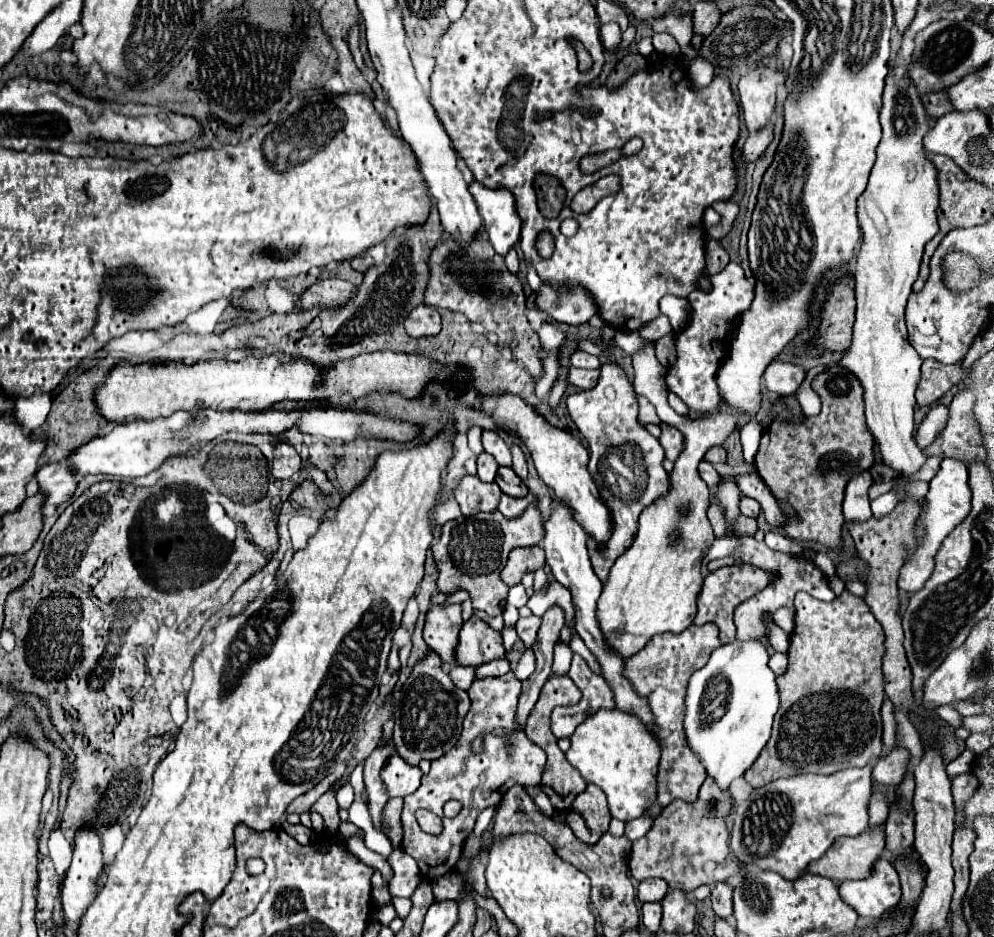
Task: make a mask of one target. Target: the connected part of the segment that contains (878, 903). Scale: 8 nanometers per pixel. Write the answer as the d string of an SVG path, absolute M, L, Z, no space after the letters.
M880 857L874 863L870 877L858 881L842 881L838 893L846 905L850 905L860 917L874 919L896 907L900 901L900 881L894 865Z

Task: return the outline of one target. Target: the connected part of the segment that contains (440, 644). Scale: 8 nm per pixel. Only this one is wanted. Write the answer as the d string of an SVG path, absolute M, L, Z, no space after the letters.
M460 603L452 605L430 605L424 623L424 641L434 649L442 661L454 659L454 649L458 641L458 629L462 627Z

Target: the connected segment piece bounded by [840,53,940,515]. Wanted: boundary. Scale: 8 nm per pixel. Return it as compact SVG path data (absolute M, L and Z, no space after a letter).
M900 53L894 55L890 73L886 77L886 89L884 89L884 107L880 111L880 123L882 123L882 141L878 145L878 159L870 171L868 185L864 193L858 197L858 221L862 231L862 249L856 255L854 279L856 279L856 323L854 323L854 339L850 345L850 351L840 359L842 367L852 369L852 373L862 381L864 387L864 401L866 401L866 423L870 433L876 439L878 453L882 457L882 463L896 471L896 485L892 491L900 497L900 503L916 501L920 505L920 515L926 513L926 497L912 497L906 493L906 489L916 483L912 475L916 475L928 457L918 447L914 439L914 407L916 399L914 393L920 385L920 367L922 359L916 353L916 349L906 341L906 323L904 323L904 307L912 293L912 285L918 279L918 267L922 261L922 253L926 243L938 233L938 169L928 159L924 149L924 135L932 127L932 119L928 117L922 97L916 89L916 85L910 79L910 59L904 59Z

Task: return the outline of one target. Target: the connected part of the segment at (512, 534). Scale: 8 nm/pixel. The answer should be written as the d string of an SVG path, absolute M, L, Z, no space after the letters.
M536 499L526 507L526 511L516 519L504 519L502 513L478 513L474 517L458 517L454 521L448 521L440 529L438 541L432 545L434 561L438 567L438 589L442 593L452 593L456 589L466 589L470 593L472 605L478 611L484 611L488 615L502 615L506 597L508 597L508 585L500 579L500 573L506 565L508 553L516 547L528 547L538 545L544 537L542 529L542 515L538 509Z

